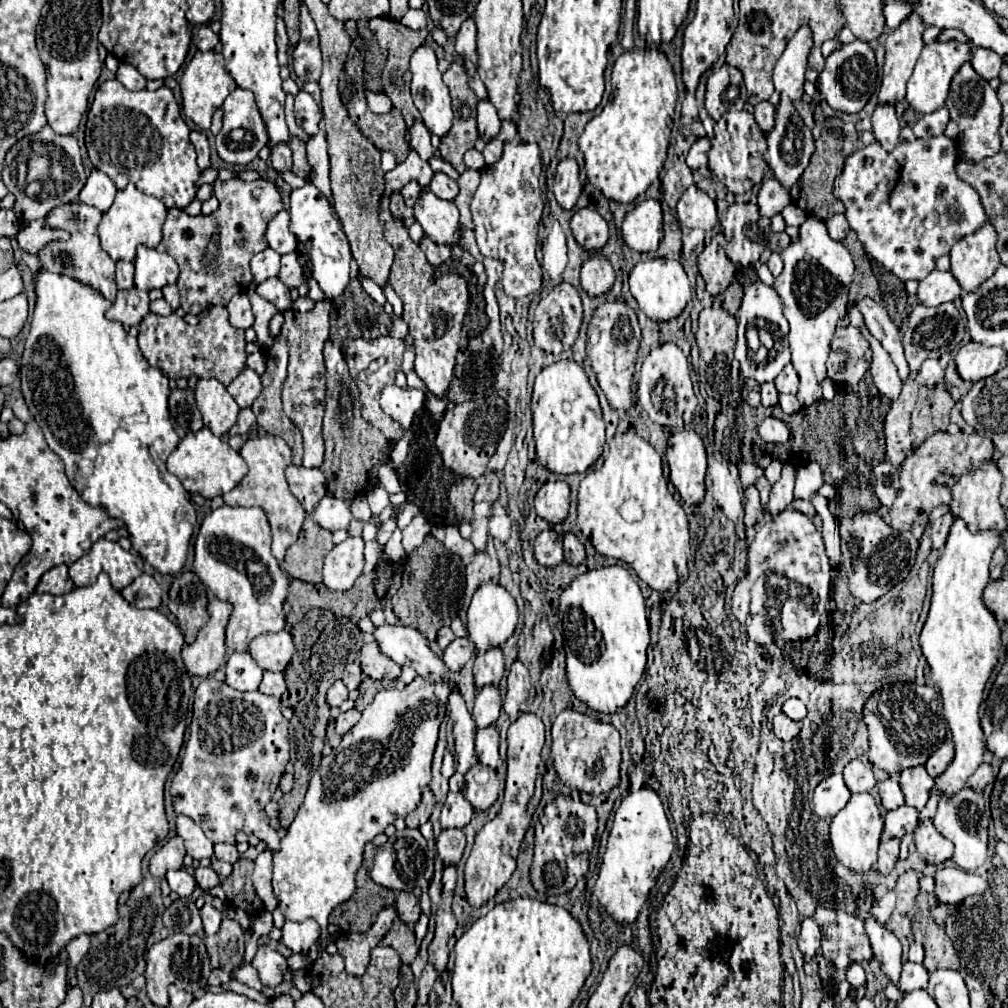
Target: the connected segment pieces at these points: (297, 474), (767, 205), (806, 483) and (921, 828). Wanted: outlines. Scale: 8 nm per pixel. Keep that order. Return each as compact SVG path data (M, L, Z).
M290 464L286 470L286 478L292 494L298 498L306 512L312 512L318 502L326 496L326 478L320 468L298 468Z
M770 178L762 184L760 192L758 192L758 206L760 206L760 214L762 216L776 216L780 214L788 204L790 204L790 192L788 188L784 188L776 178Z
M810 462L810 464L806 464L806 466L802 466L798 470L794 496L808 500L822 484L824 484L824 480L822 480L822 468L816 462Z
M932 820L918 824L918 828L914 830L914 844L920 858L930 866L940 866L952 858L952 844L948 844L948 840L944 840L944 836L936 832Z

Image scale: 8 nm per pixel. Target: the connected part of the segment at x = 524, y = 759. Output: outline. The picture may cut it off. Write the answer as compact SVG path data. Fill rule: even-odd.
M520 714L516 722L508 728L508 778L504 788L504 800L498 816L486 822L476 834L476 842L466 860L464 880L466 880L466 896L468 902L476 908L484 906L494 894L508 882L512 872L516 870L516 858L520 852L520 844L530 826L530 810L528 802L534 796L534 782L538 776L538 766L542 762L542 746L544 746L544 724L536 714Z

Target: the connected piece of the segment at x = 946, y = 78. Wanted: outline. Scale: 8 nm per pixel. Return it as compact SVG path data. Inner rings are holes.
M930 42L924 46L914 72L908 80L908 90L906 90L906 100L908 104L920 112L920 114L930 114L936 112L938 108L944 106L944 100L948 96L948 88L950 88L950 80L956 74L956 68L960 68L960 64L964 64L964 60L970 60L972 52L968 44L960 44L960 42Z

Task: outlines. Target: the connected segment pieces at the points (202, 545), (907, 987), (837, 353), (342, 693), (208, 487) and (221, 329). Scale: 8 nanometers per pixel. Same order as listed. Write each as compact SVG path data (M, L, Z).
M220 506L212 510L200 526L194 544L194 572L214 596L232 604L226 646L234 652L244 652L252 638L266 632L280 632L286 626L284 604L288 598L290 576L272 556L270 544L268 516L258 506Z
M904 962L898 988L902 992L912 992L912 990L920 990L920 988L926 988L926 986L928 986L928 970L922 964Z
M836 328L830 344L830 356L826 360L828 376L836 384L856 386L870 368L872 350L864 336L854 328Z
M336 680L336 682L328 688L328 704L330 704L330 706L340 706L346 698L348 698L348 688L344 686L342 680Z
M202 428L196 434L190 432L168 456L166 464L168 472L174 474L190 494L200 494L204 498L214 498L230 492L248 472L244 458L234 452L224 438L216 438L208 428Z
M212 306L210 314L196 326L190 326L176 312L172 312L166 318L156 316L154 332L156 342L144 344L144 354L148 362L160 368L170 380L198 376L198 378L216 378L228 386L246 366L244 330L234 328L228 322L228 310L224 306Z

